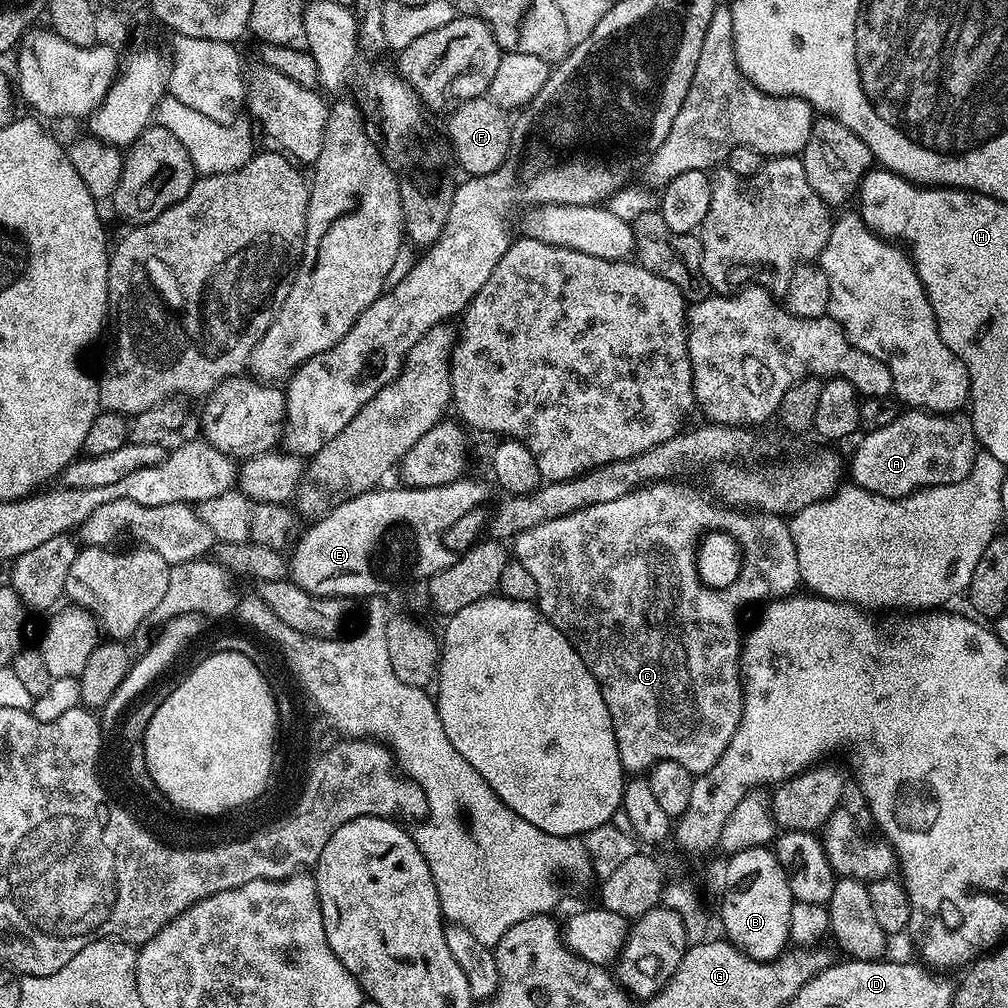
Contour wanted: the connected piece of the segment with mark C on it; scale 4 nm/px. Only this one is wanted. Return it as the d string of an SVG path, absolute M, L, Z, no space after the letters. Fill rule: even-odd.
M657 482L643 488L636 488L630 494L622 498L614 498L614 502L598 502L598 506L586 506L577 512L566 514L564 517L554 518L553 521L544 521L540 525L534 525L532 529L518 533L514 539L514 558L530 570L534 583L538 585L536 600L541 614L546 617L558 630L562 630L571 640L572 645L578 650L582 662L594 674L598 686L602 690L602 698L606 702L606 710L610 710L614 738L618 742L618 754L625 769L632 774L644 774L659 760L678 762L686 766L694 774L709 772L727 751L736 731L740 726L740 719L744 714L744 685L742 683L742 632L740 634L740 611L747 604L756 604L759 600L771 601L773 598L788 598L801 587L802 577L798 570L798 550L794 550L794 538L790 534L787 523L781 517L774 516L770 512L760 511L760 520L756 518L740 518L739 514L732 514L732 506L726 511L718 510L721 503L719 499L710 498L704 492L691 488L688 482ZM710 526L726 526L732 528L738 534L738 538L744 542L744 548L748 552L748 560L742 572L740 582L728 590L726 594L714 594L706 592L698 586L694 576L694 564L692 564L692 548L694 538L700 530Z

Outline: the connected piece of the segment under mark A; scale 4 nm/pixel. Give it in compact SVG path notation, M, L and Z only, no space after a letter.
M923 410L901 411L890 426L864 432L859 440L860 445L852 456L851 483L892 500L922 488L962 482L970 474L978 451L976 432L967 415Z

